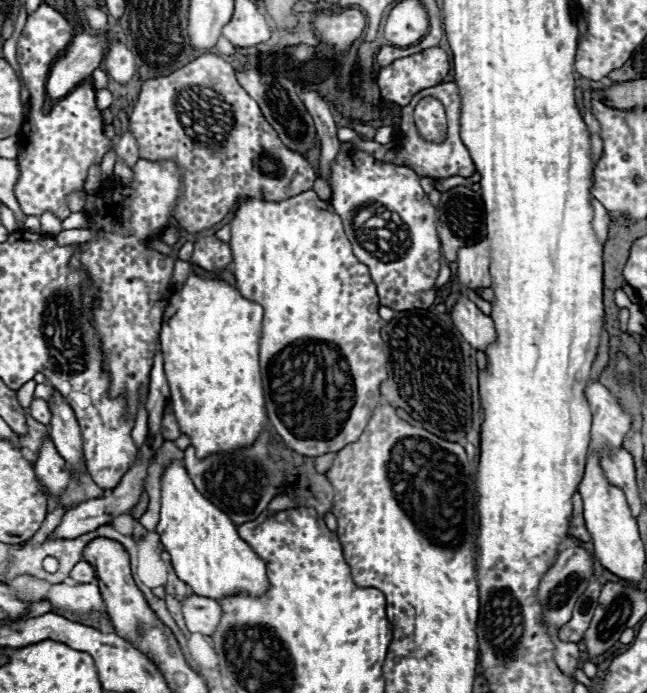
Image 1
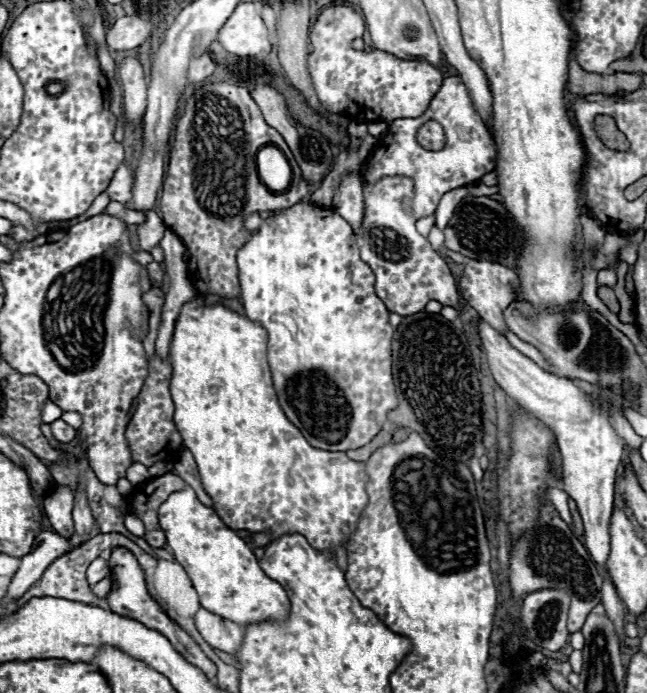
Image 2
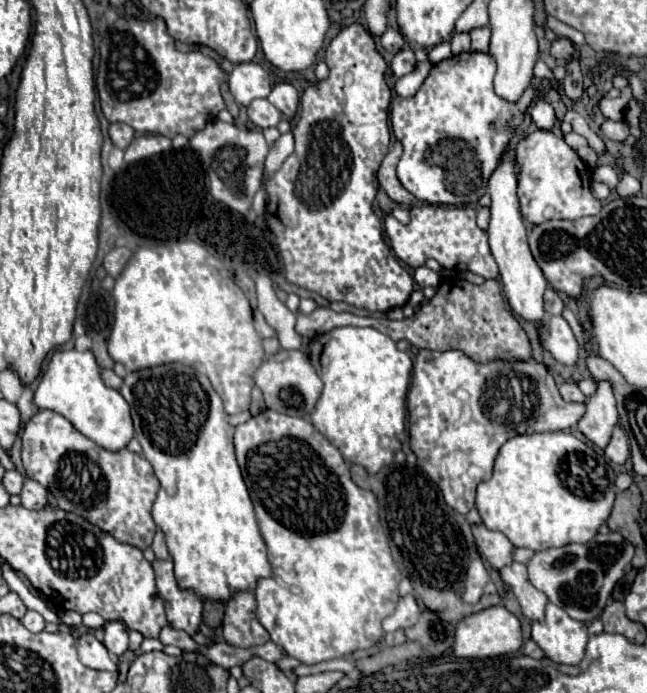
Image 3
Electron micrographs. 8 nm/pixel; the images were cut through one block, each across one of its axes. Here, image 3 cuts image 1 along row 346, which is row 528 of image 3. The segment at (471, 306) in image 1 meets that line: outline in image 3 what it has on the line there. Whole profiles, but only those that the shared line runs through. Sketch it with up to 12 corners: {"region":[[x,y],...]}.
{"region":[[472,526],[480,554],[496,568],[510,566],[514,546],[502,532]]}

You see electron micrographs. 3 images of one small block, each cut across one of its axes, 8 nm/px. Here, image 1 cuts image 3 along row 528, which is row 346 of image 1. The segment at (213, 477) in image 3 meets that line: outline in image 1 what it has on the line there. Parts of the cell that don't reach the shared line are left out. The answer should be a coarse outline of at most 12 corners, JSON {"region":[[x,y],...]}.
{"region":[[190,276],[160,328],[200,460],[272,430],[262,306]]}

